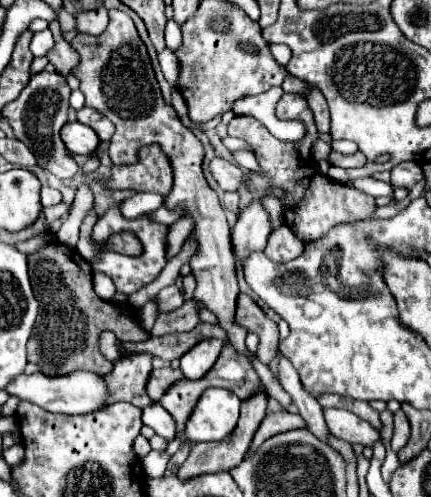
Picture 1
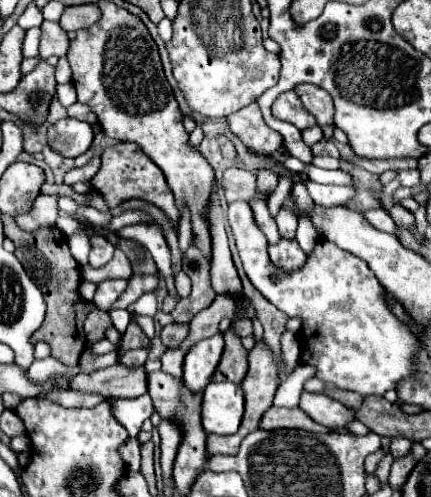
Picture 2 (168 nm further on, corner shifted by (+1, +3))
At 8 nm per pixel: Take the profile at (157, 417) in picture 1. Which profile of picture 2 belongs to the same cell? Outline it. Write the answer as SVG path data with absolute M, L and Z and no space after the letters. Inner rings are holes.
M141 395L135 399L109 397L107 403L111 405L113 417L117 417L117 421L127 429L127 433L131 437L137 437L137 433L141 431L143 419L151 417L151 413L153 413L153 403L151 403L149 395Z

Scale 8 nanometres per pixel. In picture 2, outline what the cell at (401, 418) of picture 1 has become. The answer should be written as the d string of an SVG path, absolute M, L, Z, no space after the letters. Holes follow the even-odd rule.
M397 437L397 439L391 441L391 447L389 447L389 449L391 449L391 455L397 459L397 457L405 457L405 453L409 453L411 445L413 445L413 443L409 443L407 439Z

